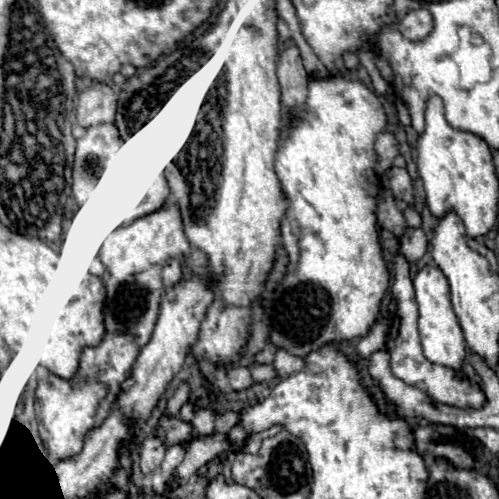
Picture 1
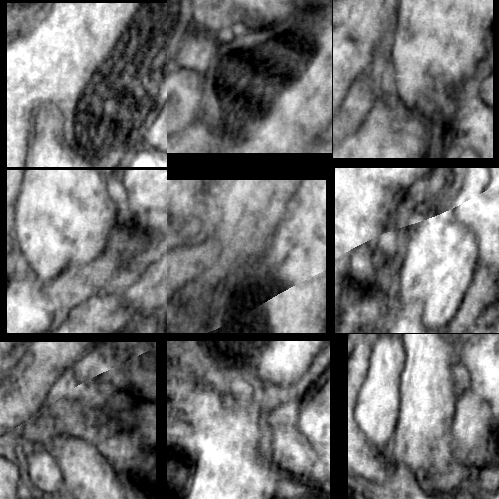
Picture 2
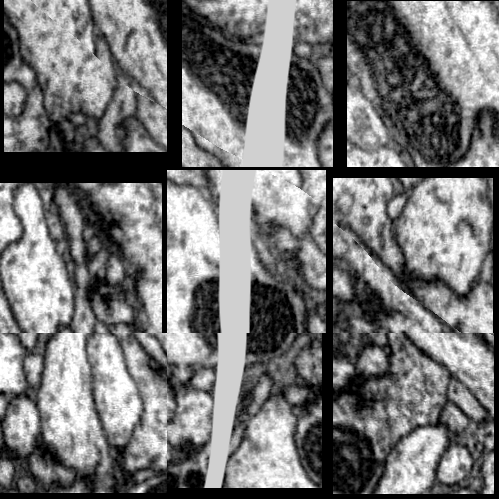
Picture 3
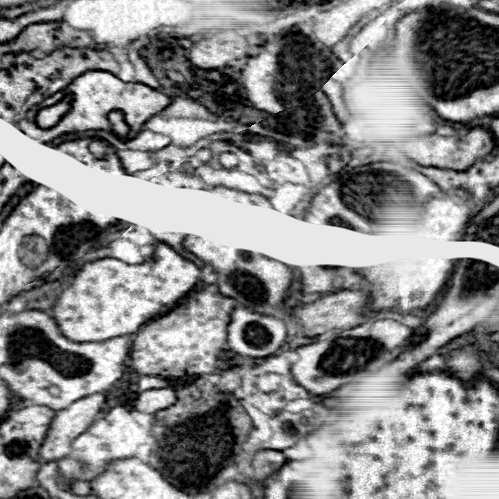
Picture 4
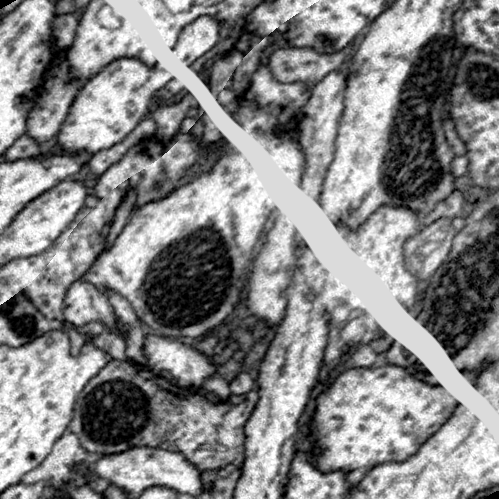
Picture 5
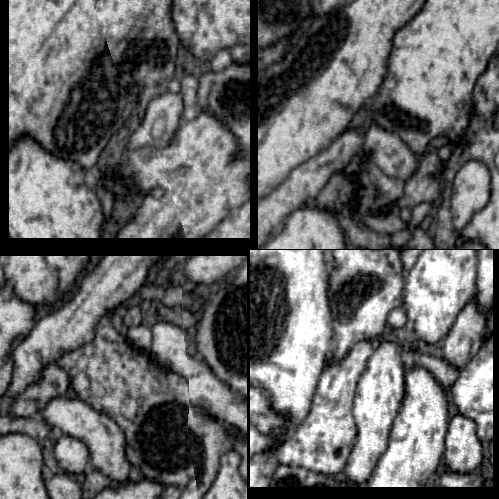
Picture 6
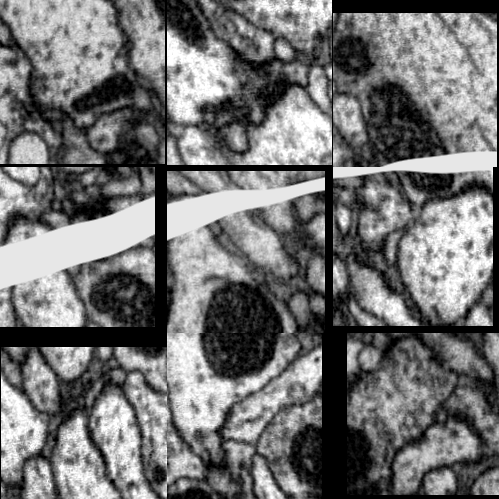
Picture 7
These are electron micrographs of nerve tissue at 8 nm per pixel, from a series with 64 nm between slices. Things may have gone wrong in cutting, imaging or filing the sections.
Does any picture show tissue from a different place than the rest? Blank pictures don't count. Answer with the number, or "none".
4

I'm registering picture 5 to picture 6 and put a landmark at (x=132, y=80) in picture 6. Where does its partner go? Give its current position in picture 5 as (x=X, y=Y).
(x=483, y=255)

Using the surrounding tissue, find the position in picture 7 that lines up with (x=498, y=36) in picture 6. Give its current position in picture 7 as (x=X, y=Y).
(x=6, y=14)

